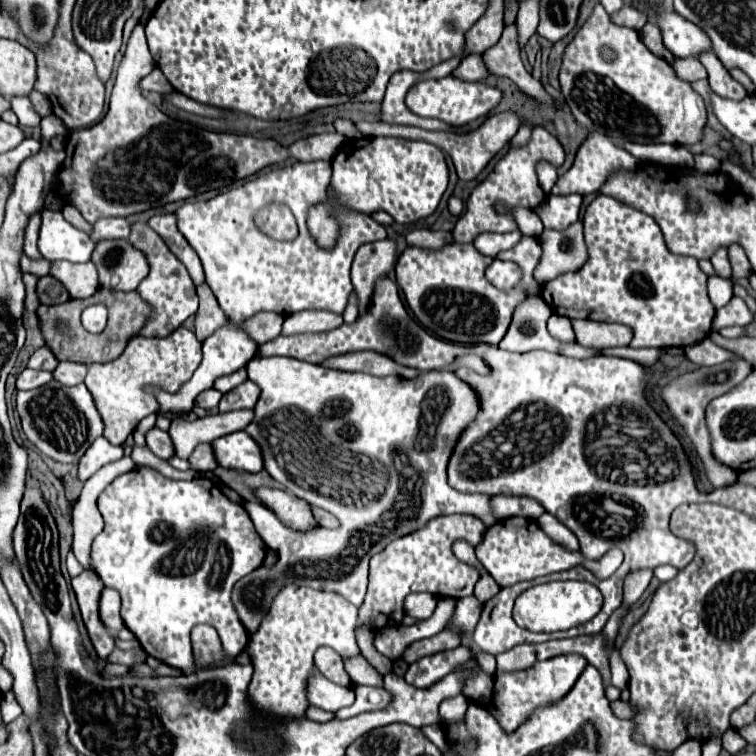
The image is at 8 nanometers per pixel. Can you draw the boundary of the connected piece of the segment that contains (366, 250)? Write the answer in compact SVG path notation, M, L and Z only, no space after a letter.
M390 239L366 243L358 249L352 263L352 285L360 299L360 313L370 305L374 283L382 275L388 275L396 261L396 243Z

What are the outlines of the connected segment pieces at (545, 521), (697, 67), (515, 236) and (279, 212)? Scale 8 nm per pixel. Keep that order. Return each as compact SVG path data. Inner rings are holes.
M544 513L542 517L538 517L536 523L540 525L540 529L544 533L548 533L550 539L554 539L554 543L560 543L562 547L568 547L570 551L576 551L578 549L576 535L568 527L564 527L556 517L552 517L550 513Z
M676 59L674 61L674 71L689 82L707 79L708 74L704 65L698 59Z
M512 231L512 233L504 233L504 235L498 235L498 233L482 233L474 239L474 247L488 255L488 257L496 257L500 251L504 249L512 249L524 235L520 231Z
M268 205L256 211L254 215L256 227L264 231L264 235L280 241L292 241L298 235L296 219L284 205Z

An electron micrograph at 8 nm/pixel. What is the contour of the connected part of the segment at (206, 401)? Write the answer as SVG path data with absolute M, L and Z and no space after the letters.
M208 389L208 391L202 391L198 397L196 397L195 404L206 410L212 409L218 405L222 393L216 391L216 389Z

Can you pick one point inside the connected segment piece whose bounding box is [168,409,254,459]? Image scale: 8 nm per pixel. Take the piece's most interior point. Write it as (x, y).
(186, 435)

